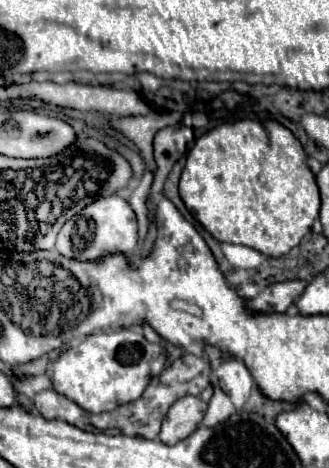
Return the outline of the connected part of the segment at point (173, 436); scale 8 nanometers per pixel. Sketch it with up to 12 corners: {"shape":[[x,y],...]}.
{"shape":[[198,396],[174,402],[160,440],[176,444],[202,422],[208,404]]}

